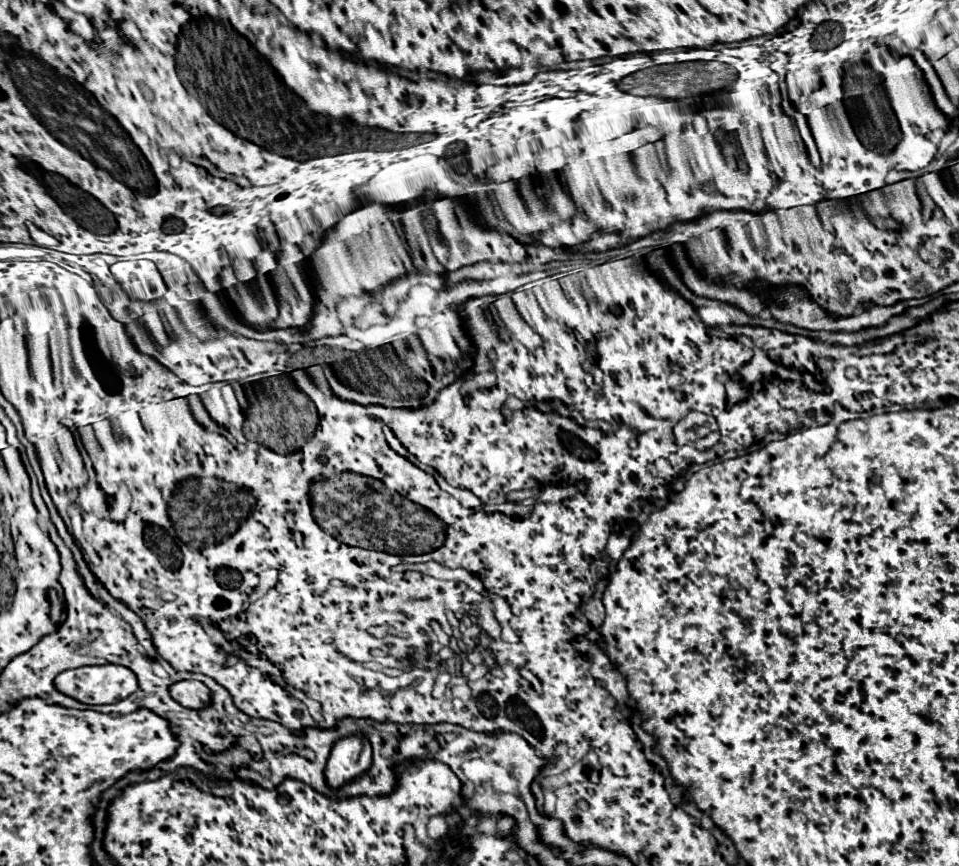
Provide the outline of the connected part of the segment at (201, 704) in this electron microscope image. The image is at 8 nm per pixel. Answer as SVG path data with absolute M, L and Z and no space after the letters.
M183 680L171 686L171 698L191 710L201 710L211 704L211 692L203 682Z

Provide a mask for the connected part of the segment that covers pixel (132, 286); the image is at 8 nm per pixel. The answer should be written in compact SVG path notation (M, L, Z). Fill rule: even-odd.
M121 260L111 266L111 274L121 284L131 300L157 300L163 298L167 286L149 260Z

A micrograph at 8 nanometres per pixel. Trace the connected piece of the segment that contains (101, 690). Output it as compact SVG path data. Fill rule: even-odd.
M81 666L61 672L55 688L85 704L115 704L137 690L137 676L125 666Z

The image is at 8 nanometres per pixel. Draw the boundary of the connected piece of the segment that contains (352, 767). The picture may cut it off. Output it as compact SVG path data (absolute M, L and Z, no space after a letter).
M361 736L341 738L327 760L325 766L325 782L331 788L341 788L343 784L363 776L371 766L371 746Z

